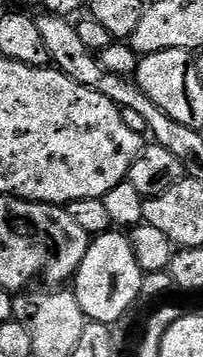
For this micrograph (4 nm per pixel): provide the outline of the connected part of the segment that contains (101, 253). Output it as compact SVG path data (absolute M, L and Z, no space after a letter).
M123 232L102 233L91 238L86 259L82 259L74 278L74 292L85 317L89 322L109 327L122 320L136 300L141 300L145 277L138 267L138 259L134 259L131 240L120 233Z

